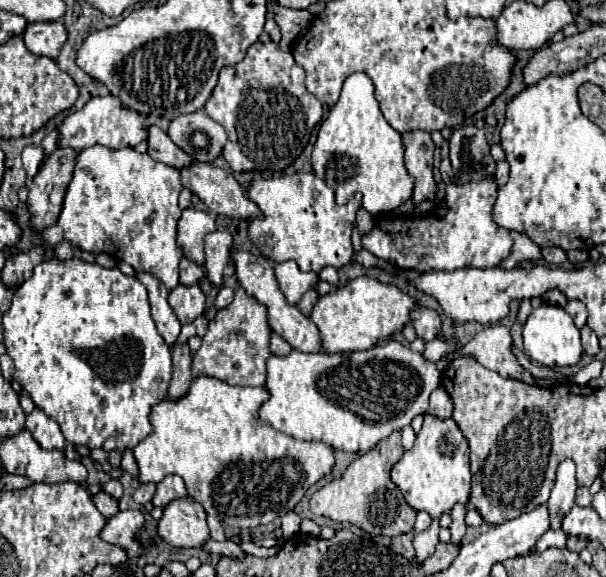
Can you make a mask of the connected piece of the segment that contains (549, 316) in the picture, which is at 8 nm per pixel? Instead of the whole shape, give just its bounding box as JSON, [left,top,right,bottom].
[523,304,581,366]

